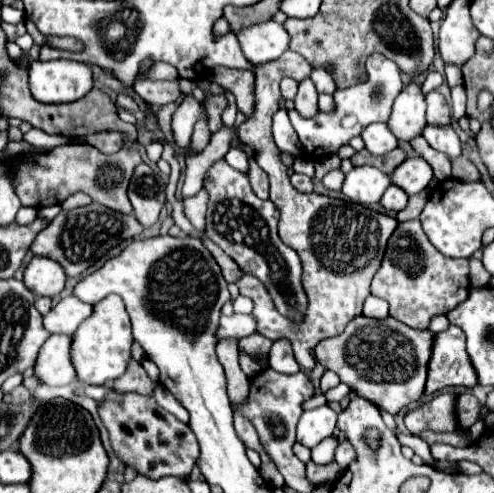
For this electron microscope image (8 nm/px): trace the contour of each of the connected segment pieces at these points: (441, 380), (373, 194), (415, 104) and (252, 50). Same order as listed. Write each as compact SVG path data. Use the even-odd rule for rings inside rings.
M449 326L445 332L435 334L433 352L429 360L429 374L425 394L447 386L475 386L477 374L465 350L465 334L457 326Z
M357 166L353 168L343 182L341 192L347 200L369 206L381 200L383 192L389 188L389 176L379 172L373 166Z
M409 84L397 96L393 104L393 112L387 122L389 130L397 136L397 140L411 142L413 138L421 136L427 122L425 122L425 96L417 84Z
M273 20L241 28L237 32L237 40L241 44L245 58L255 66L275 60L289 46L289 34L281 24Z

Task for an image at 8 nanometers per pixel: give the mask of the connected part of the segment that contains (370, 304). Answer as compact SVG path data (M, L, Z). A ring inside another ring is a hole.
M369 296L369 298L365 300L363 314L365 314L367 318L383 318L383 316L389 316L389 306L387 306L385 300L375 298L375 296Z

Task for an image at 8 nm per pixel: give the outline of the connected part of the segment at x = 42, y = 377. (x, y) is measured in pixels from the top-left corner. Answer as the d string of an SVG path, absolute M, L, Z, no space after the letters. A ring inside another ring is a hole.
M53 334L41 346L41 352L35 362L35 376L41 384L47 386L65 386L75 380L73 364L69 358L71 336Z

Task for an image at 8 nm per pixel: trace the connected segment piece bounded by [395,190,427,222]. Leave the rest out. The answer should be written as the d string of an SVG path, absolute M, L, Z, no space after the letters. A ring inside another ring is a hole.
M423 190L423 192L419 192L419 194L411 196L411 198L409 198L407 208L405 208L405 210L401 210L401 212L395 216L395 218L397 218L397 222L405 222L405 220L411 220L411 218L417 218L417 216L421 214L421 210L423 210L423 206L425 206L425 202L427 202L427 190Z

